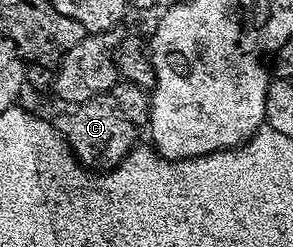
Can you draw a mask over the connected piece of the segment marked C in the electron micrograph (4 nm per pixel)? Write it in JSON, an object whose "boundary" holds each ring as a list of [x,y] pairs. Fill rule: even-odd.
{"boundary":[[[93,97],[65,111],[67,113],[60,114],[56,120],[56,128],[85,168],[91,171],[114,169],[135,148],[136,126],[118,110],[113,97]]]}

